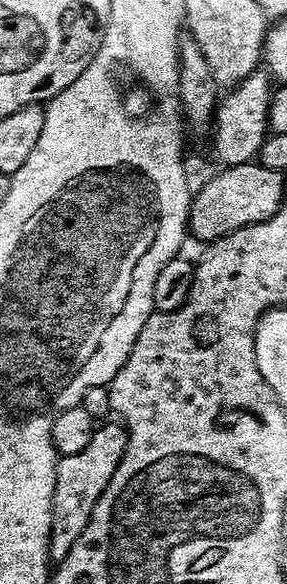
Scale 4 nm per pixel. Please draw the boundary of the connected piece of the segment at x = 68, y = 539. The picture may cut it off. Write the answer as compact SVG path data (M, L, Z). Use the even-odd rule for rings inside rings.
M122 421L107 422L104 426L96 425L91 431L89 444L81 452L62 455L55 464L55 487L51 497L51 556L52 563L59 563L69 548L77 544L77 536L85 532L85 524L89 524L89 516L109 480L113 480L113 472L117 472L117 464L121 464L121 456L127 447L127 427Z

